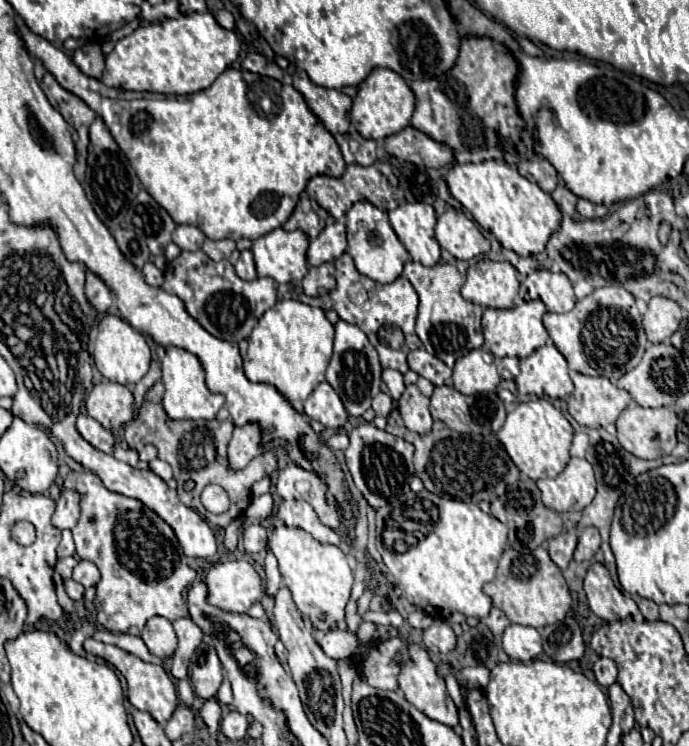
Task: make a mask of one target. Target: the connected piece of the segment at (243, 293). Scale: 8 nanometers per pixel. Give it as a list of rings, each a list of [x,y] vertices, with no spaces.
[[[182,251],[164,271],[164,291],[174,293],[182,299],[186,311],[214,337],[238,343],[248,339],[252,327],[268,311],[276,299],[276,283],[270,277],[244,281],[234,273],[228,259],[212,261],[204,251]]]

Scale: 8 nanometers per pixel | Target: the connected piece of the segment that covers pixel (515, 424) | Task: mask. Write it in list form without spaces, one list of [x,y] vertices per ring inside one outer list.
[[[536,399],[528,403],[520,403],[512,413],[506,415],[504,425],[496,433],[500,443],[504,445],[506,453],[514,461],[514,465],[520,469],[520,473],[528,475],[530,479],[542,479],[542,477],[554,477],[564,471],[570,455],[570,443],[572,443],[572,425],[562,415],[560,409],[556,409],[546,399]]]

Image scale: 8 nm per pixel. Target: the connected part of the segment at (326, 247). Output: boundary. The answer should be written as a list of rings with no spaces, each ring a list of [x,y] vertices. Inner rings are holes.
[[[342,221],[328,223],[322,233],[310,241],[308,265],[322,265],[336,261],[346,251],[346,227]]]

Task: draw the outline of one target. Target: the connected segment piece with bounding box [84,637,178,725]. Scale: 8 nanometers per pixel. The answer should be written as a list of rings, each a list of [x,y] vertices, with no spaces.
[[[88,637],[88,639],[84,641],[84,649],[86,649],[86,653],[98,655],[98,657],[102,657],[104,661],[112,663],[112,665],[126,677],[128,689],[130,689],[128,701],[130,701],[136,709],[150,713],[160,725],[164,725],[164,723],[172,717],[172,713],[174,713],[174,709],[176,709],[176,703],[178,703],[178,695],[176,695],[176,687],[174,687],[170,675],[164,671],[162,665],[146,663],[146,661],[142,661],[140,657],[136,657],[136,655],[132,655],[132,653],[126,653],[126,651],[122,651],[122,649],[116,647],[116,645],[106,645],[106,643],[100,643],[100,641],[92,639],[92,637]]]

